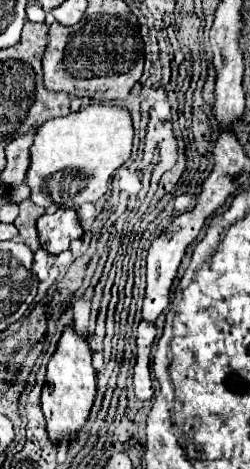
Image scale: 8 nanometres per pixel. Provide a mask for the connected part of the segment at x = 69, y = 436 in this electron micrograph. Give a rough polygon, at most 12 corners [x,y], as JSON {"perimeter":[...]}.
{"perimeter":[[66,328],[44,396],[52,444],[72,442],[96,394],[90,346]]}

